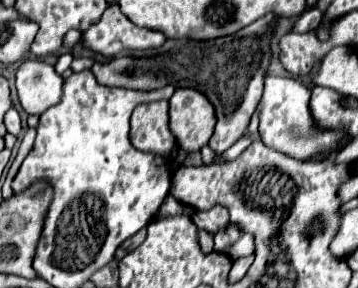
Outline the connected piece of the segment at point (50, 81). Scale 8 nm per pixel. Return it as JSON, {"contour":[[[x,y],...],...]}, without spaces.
{"contour":[[[27,59],[21,63],[19,71],[17,71],[17,95],[19,95],[19,101],[23,105],[23,109],[27,113],[33,113],[33,115],[41,115],[45,109],[49,109],[51,105],[59,103],[59,97],[61,97],[61,87],[63,87],[63,79],[61,75],[55,73],[53,65],[47,65],[39,59]]]}

